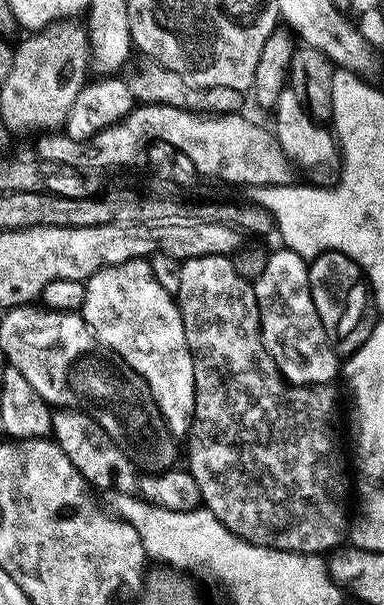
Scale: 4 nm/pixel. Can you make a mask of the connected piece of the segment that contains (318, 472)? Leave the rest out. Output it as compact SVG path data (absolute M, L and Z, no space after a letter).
M204 256L191 258L180 265L179 290L175 293L177 308L183 318L187 334L187 346L193 355L195 366L195 410L193 426L187 433L189 440L189 464L187 471L193 475L201 491L204 507L210 508L220 520L239 538L252 544L278 548L288 552L307 552L310 554L329 554L340 549L346 543L351 523L351 476L345 473L347 456L341 453L341 444L337 441L337 392L332 383L294 386L286 384L281 371L275 366L271 354L261 341L261 323L259 306L255 290L250 281L244 280L235 270L229 256Z

